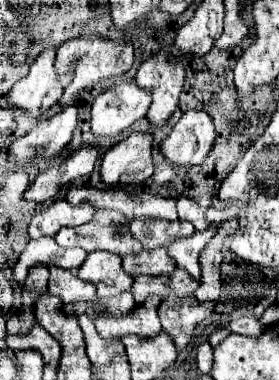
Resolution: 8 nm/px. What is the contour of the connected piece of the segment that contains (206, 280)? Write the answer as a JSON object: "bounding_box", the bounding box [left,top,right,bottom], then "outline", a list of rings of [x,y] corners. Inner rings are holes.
{"bounding_box":[193,224,233,302],"outline":[[[223,224],[219,228],[219,234],[201,252],[201,284],[193,292],[193,296],[197,296],[197,300],[201,302],[217,302],[221,296],[221,240],[225,240],[233,232],[233,226]]]}

